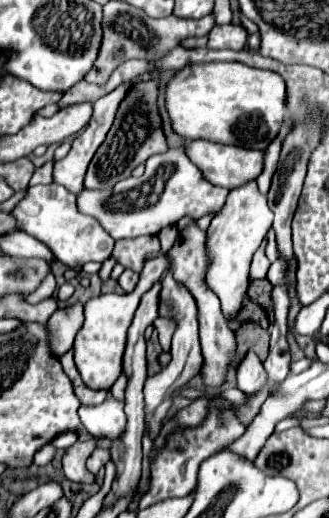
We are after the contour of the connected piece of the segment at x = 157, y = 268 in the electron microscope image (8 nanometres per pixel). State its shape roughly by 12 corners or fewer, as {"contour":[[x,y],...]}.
{"contour":[[146,261],[130,293],[86,301],[74,339],[82,381],[110,389],[140,297],[168,269]]}

